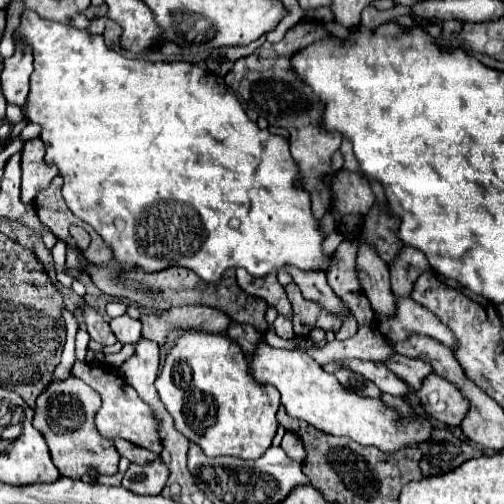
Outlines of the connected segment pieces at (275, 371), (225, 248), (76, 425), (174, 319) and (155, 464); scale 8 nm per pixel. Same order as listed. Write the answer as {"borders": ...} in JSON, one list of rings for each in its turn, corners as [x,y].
{"borders":[[[[258,343],[252,359],[248,361],[250,375],[260,385],[272,385],[280,391],[280,401],[290,417],[308,421],[316,429],[330,435],[344,435],[362,445],[374,445],[382,451],[398,451],[398,447],[418,445],[432,437],[434,423],[428,417],[418,417],[414,423],[400,423],[394,409],[386,407],[380,399],[360,397],[346,391],[338,379],[326,373],[312,357],[300,349],[274,349],[268,343]]],[[[24,9],[20,15],[20,25],[14,33],[16,45],[28,45],[34,55],[34,73],[30,81],[30,93],[26,101],[26,115],[30,123],[42,127],[40,139],[46,147],[46,163],[58,167],[60,177],[64,179],[62,195],[68,209],[82,221],[90,223],[94,231],[104,239],[104,243],[112,251],[112,259],[120,265],[142,267],[146,273],[158,273],[168,267],[186,267],[200,275],[206,283],[220,283],[222,275],[228,269],[246,269],[254,277],[264,277],[276,269],[282,269],[286,263],[298,269],[322,269],[326,271],[330,265],[330,257],[322,253],[322,233],[318,231],[318,221],[310,211],[310,197],[304,189],[294,187],[298,179],[298,169],[294,159],[290,157],[288,141],[272,135],[270,131],[258,129],[254,121],[250,121],[228,87],[220,87],[216,79],[202,67],[186,63],[186,61],[134,61],[106,47],[102,35],[92,35],[88,29],[76,29],[72,23],[54,23],[42,19],[36,11]]],[[[68,377],[62,383],[54,383],[50,385],[38,399],[34,405],[34,427],[44,435],[52,461],[58,467],[62,477],[70,477],[70,479],[82,479],[86,475],[90,475],[90,471],[98,471],[98,475],[114,475],[118,471],[118,461],[120,455],[114,449],[110,439],[104,439],[102,435],[98,435],[96,427],[94,427],[94,413],[100,407],[100,395],[88,387],[84,381],[76,379],[76,377]]],[[[172,307],[164,313],[144,313],[142,337],[158,345],[166,343],[182,331],[206,331],[206,333],[224,333],[230,319],[212,307]]],[[[158,457],[144,465],[130,465],[124,473],[122,487],[136,495],[160,495],[160,491],[166,485],[166,479],[170,477],[170,469],[166,463]]]]}

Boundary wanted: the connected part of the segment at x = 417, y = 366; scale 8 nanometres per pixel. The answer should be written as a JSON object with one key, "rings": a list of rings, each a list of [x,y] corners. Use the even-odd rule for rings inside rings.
{"rings":[[[392,355],[384,361],[384,365],[394,373],[400,375],[400,379],[412,387],[414,391],[420,389],[422,379],[426,375],[432,373],[432,367],[428,363],[424,363],[422,359],[410,359],[410,357],[402,357],[402,355]]]}

